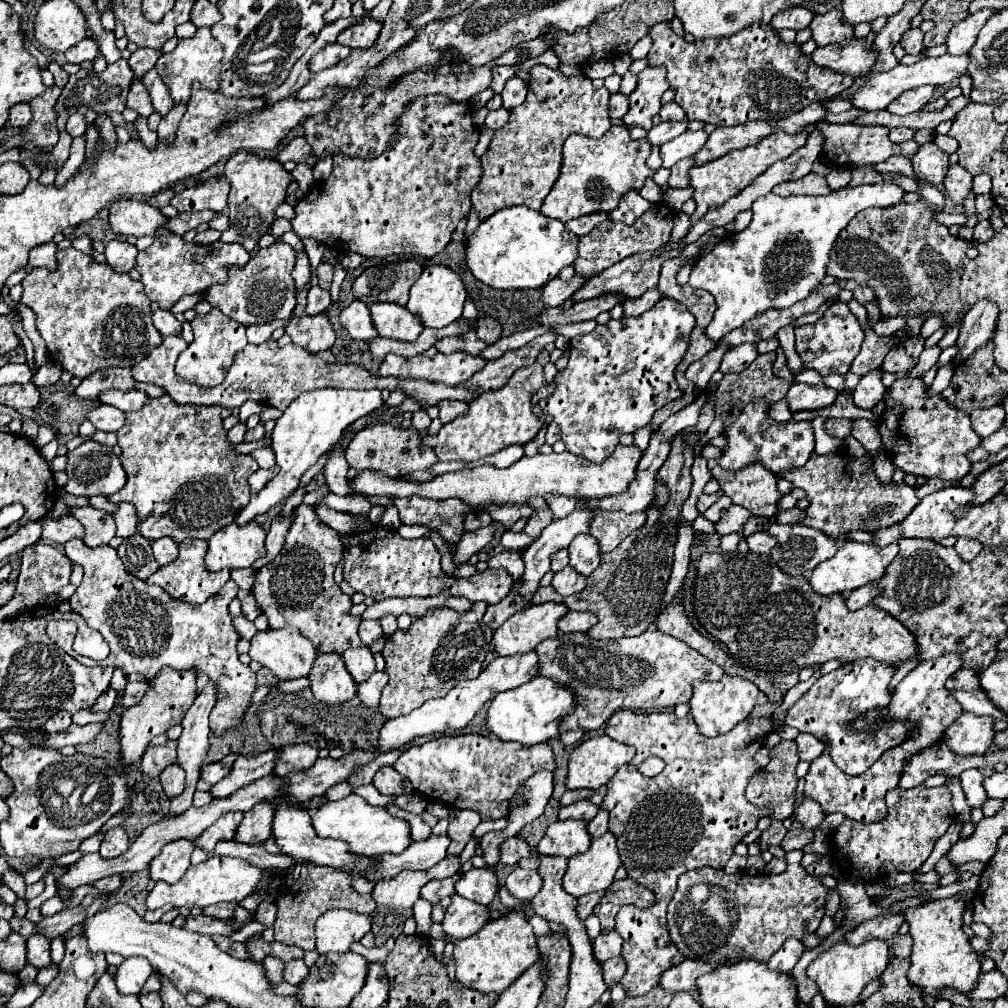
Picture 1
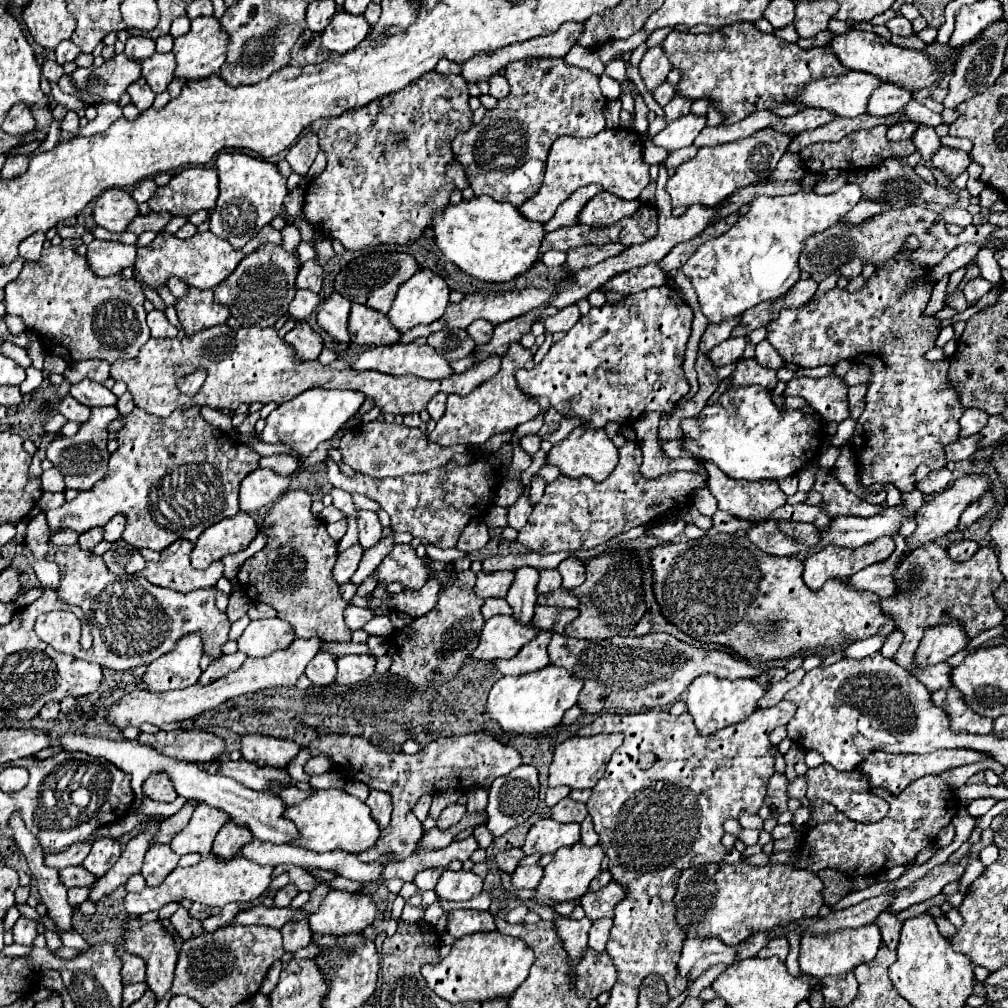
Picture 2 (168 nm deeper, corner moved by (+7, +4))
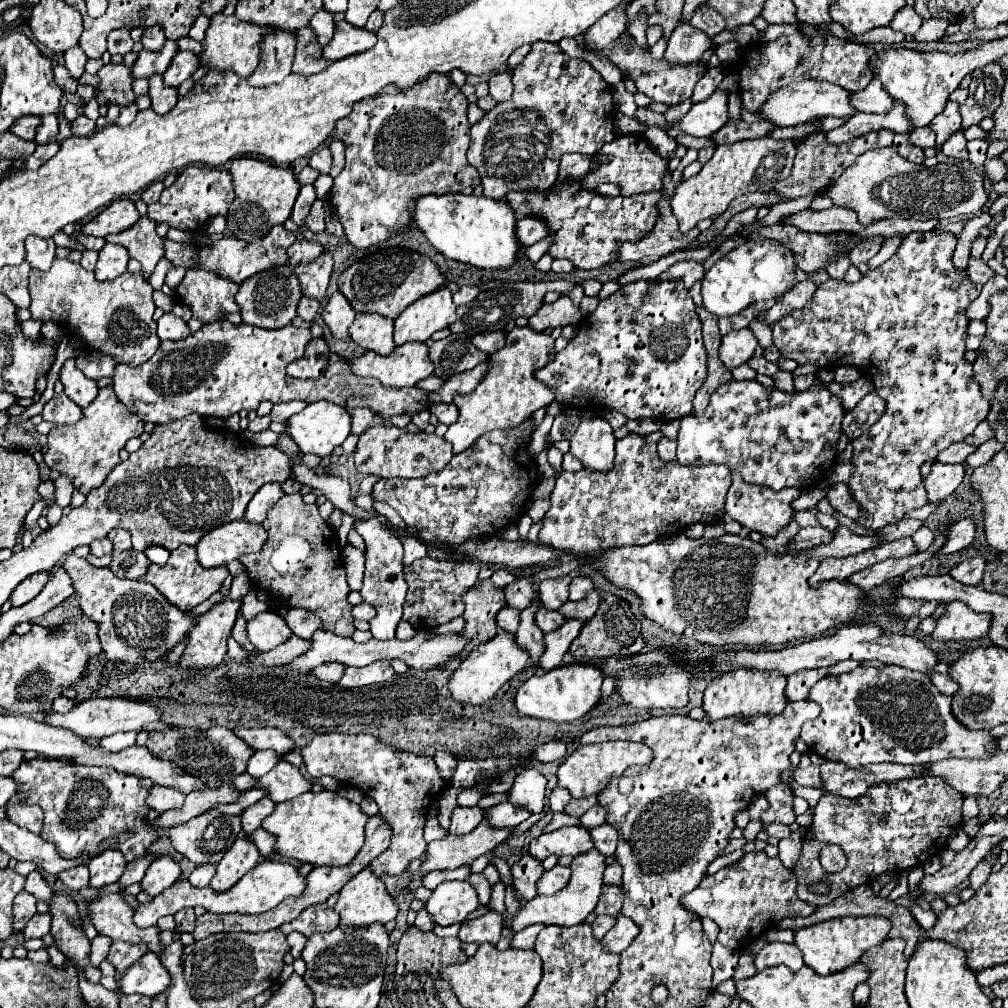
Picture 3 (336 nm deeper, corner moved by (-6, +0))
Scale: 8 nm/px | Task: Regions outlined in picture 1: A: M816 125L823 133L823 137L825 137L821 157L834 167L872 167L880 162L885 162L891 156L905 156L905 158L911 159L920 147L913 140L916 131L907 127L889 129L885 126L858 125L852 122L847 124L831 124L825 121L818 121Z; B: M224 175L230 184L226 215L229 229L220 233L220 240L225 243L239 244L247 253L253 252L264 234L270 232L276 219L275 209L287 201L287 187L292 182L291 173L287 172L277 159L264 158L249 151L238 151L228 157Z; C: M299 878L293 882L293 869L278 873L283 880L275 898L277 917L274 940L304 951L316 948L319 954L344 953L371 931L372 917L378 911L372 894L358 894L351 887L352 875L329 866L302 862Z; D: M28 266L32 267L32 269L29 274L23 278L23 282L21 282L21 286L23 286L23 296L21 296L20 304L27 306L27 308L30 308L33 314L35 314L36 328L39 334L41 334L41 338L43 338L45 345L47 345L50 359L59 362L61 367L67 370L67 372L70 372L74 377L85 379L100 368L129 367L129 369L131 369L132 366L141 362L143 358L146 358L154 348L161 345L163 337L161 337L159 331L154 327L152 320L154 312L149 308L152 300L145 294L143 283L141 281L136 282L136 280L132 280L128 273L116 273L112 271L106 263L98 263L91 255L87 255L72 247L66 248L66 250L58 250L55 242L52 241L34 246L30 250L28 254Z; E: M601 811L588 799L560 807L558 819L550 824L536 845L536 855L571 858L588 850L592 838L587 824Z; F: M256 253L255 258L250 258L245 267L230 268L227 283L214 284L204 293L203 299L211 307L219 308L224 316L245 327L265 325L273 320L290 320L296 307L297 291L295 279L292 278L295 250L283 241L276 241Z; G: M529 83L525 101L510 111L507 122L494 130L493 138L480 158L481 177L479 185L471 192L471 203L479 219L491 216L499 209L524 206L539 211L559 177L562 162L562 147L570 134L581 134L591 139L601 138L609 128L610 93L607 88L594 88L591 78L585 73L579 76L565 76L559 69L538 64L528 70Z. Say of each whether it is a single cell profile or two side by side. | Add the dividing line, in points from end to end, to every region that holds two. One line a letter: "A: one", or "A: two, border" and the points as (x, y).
A: two, border (890, 129), (888, 137), (895, 143), (912, 139)
B: one
C: two, border (372, 916), (367, 913), (343, 908), (328, 909), (315, 921), (313, 927), (316, 947)
D: two, border (58, 250), (55, 255), (55, 267), (53, 270), (41, 266), (32, 268)
E: two, border (557, 819), (582, 819), (587, 823)
F: one
G: one

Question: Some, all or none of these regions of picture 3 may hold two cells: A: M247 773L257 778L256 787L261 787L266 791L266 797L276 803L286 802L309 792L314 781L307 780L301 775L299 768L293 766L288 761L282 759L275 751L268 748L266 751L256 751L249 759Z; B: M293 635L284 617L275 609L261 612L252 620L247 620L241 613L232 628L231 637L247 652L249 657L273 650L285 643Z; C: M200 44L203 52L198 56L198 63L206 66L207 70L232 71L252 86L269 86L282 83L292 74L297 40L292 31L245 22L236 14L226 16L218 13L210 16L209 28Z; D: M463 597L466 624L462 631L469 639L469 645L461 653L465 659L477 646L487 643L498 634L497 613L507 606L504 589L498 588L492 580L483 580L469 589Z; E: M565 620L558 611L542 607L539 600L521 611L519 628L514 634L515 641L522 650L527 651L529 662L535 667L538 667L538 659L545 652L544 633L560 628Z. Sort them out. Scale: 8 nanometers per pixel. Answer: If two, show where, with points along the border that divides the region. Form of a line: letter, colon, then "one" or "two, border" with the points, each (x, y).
A: two, border (281, 758), (269, 771), (257, 778)
B: two, border (247, 620), (245, 630), (248, 640), (260, 652)
C: two, border (277, 30), (270, 32), (261, 41), (260, 60), (256, 68), (245, 78)
D: one
E: two, border (540, 605), (533, 617), (534, 623), (544, 632)

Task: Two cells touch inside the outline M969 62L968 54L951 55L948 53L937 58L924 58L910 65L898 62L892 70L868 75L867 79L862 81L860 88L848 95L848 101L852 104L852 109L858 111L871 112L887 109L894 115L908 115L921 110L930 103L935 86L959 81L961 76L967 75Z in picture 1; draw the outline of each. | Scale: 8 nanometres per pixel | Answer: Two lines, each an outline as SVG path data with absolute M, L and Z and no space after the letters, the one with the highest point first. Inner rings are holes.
M948 53L937 58L924 58L920 62L910 65L898 62L892 70L868 75L867 79L862 81L860 88L848 95L848 101L852 104L852 109L858 111L885 110L892 100L895 100L902 92L911 90L911 88L918 88L924 85L935 87L946 82L959 81L961 76L967 75L967 65L969 65L969 62L970 56L968 54L951 55Z
M931 85L919 86L902 92L891 104L887 106L887 111L894 115L908 115L926 107L933 99L935 88Z

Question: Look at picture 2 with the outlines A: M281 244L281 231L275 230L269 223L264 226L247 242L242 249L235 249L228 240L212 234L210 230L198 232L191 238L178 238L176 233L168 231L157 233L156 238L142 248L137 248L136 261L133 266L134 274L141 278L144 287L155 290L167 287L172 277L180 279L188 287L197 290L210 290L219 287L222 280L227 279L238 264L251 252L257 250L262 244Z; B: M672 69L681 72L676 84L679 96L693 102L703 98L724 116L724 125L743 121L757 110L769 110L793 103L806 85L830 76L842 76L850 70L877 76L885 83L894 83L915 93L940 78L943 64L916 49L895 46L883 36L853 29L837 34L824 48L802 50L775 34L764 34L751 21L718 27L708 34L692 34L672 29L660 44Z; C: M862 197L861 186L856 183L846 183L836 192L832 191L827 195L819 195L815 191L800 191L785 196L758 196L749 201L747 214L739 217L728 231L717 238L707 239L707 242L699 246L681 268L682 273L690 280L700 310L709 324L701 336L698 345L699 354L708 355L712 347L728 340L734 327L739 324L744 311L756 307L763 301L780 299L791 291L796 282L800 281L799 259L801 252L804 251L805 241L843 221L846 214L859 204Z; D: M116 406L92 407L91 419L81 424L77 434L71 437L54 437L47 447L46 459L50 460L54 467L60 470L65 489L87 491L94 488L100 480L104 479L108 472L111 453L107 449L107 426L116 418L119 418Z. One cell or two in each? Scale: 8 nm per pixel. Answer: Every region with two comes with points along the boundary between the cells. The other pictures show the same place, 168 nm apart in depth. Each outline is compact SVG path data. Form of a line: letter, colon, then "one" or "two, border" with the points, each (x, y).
A: one
B: two, border (825, 48), (837, 58), (849, 70)
C: two, border (740, 315), (735, 315), (718, 323), (709, 324)
D: one

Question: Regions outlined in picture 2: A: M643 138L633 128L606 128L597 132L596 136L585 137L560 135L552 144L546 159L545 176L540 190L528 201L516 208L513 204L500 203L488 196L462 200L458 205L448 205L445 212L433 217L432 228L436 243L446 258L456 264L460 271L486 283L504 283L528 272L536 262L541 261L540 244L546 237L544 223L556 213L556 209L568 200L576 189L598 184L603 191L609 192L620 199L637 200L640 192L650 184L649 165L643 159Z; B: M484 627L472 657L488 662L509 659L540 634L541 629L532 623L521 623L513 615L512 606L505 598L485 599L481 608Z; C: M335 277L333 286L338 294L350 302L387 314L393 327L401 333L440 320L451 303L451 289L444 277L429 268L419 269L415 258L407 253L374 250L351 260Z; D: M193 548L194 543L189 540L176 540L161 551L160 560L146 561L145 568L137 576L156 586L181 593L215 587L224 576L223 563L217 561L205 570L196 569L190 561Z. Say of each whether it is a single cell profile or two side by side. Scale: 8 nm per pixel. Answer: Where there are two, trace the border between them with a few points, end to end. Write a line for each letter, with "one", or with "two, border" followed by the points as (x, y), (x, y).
A: two, border (518, 208), (517, 210), (521, 214), (543, 223)
B: two, border (512, 615), (496, 614), (485, 620)
C: two, border (419, 269), (397, 290), (387, 313)
D: one

